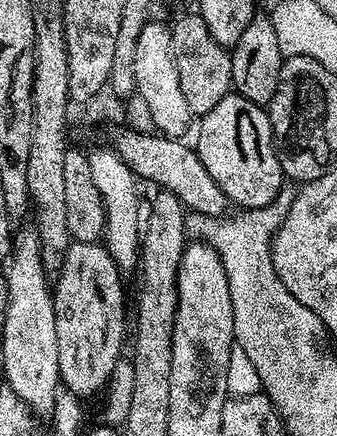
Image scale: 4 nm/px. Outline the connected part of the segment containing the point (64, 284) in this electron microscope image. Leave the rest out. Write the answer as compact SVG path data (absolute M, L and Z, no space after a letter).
M74 242L56 273L58 281L53 281L56 350L60 350L58 379L61 387L76 397L101 393L123 355L122 339L128 336L128 312L126 316L126 296L118 276L121 276L119 268L101 243Z

